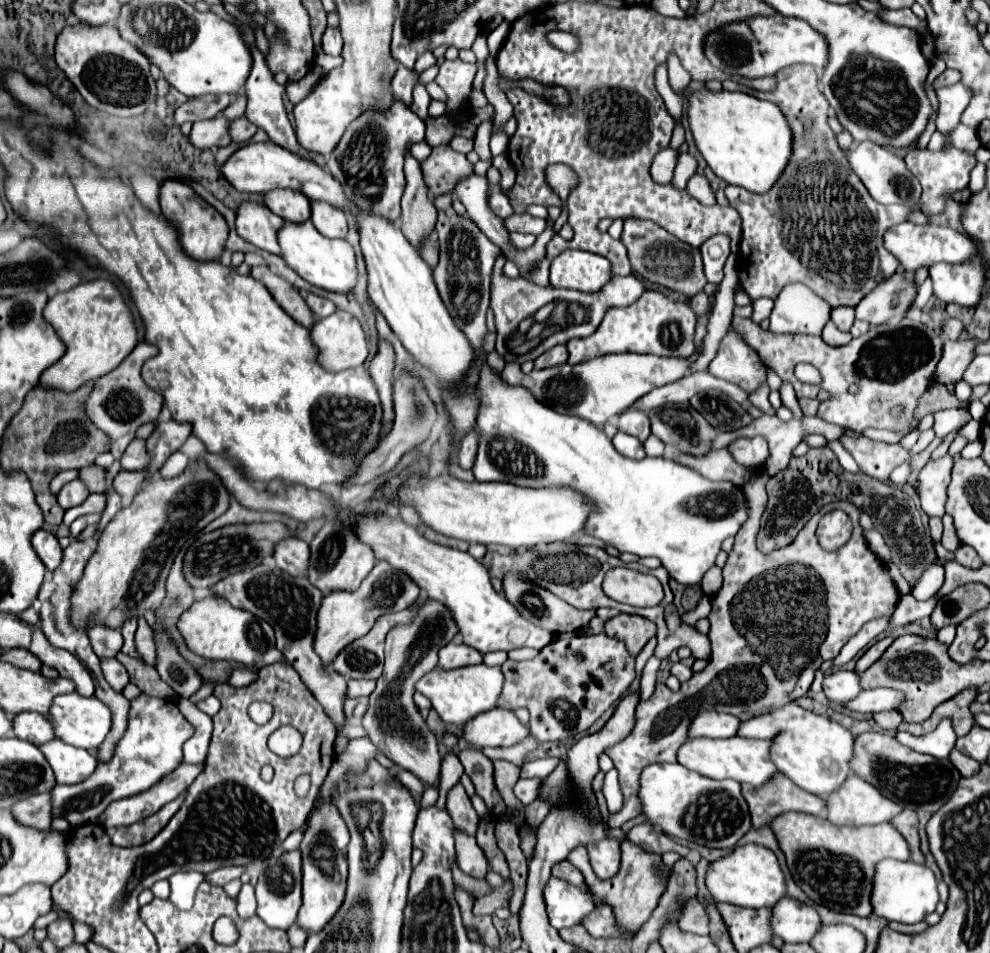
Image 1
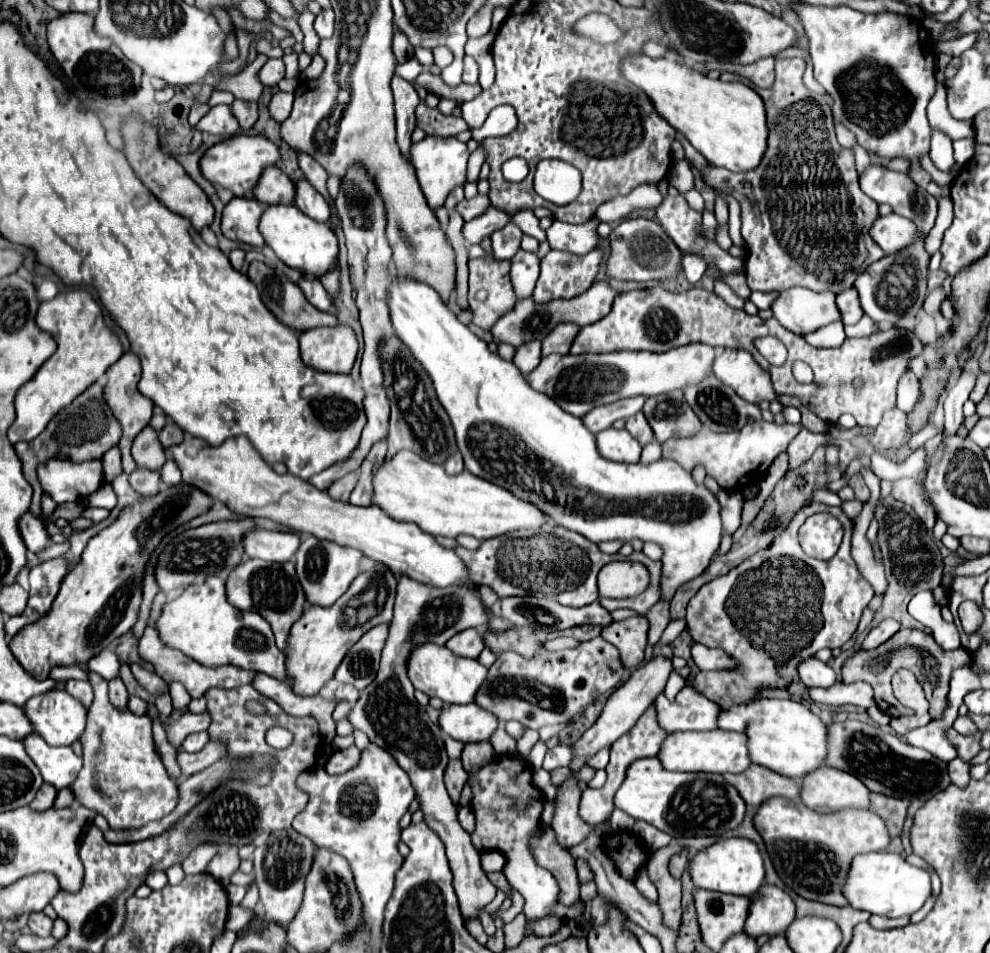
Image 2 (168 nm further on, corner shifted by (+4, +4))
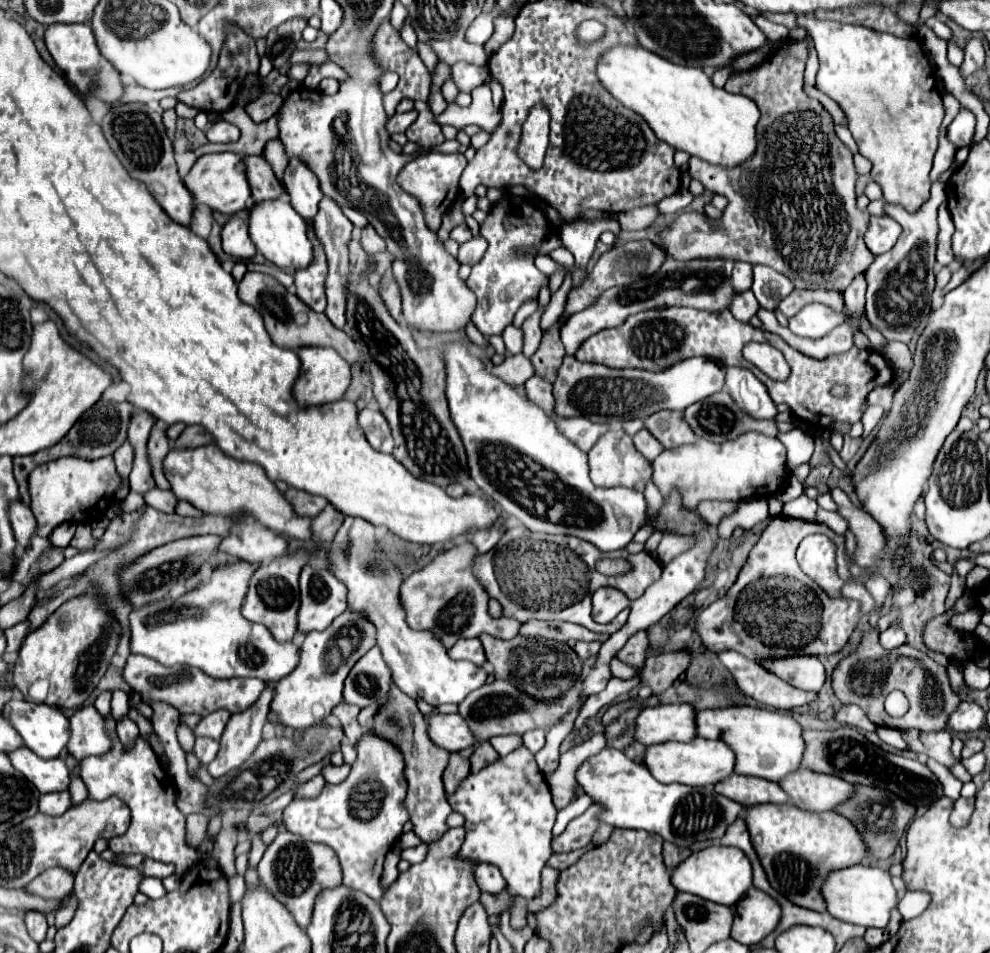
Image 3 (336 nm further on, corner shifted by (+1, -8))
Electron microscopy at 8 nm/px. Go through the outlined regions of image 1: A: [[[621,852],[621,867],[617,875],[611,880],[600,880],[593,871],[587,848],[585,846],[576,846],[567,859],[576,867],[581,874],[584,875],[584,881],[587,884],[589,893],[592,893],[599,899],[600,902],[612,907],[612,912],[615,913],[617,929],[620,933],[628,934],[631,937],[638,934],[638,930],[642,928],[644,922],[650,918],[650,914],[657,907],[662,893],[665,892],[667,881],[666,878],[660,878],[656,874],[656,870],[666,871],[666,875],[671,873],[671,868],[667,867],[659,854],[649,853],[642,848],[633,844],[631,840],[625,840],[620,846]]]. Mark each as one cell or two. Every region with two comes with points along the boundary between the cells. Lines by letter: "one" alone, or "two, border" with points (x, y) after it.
A: one

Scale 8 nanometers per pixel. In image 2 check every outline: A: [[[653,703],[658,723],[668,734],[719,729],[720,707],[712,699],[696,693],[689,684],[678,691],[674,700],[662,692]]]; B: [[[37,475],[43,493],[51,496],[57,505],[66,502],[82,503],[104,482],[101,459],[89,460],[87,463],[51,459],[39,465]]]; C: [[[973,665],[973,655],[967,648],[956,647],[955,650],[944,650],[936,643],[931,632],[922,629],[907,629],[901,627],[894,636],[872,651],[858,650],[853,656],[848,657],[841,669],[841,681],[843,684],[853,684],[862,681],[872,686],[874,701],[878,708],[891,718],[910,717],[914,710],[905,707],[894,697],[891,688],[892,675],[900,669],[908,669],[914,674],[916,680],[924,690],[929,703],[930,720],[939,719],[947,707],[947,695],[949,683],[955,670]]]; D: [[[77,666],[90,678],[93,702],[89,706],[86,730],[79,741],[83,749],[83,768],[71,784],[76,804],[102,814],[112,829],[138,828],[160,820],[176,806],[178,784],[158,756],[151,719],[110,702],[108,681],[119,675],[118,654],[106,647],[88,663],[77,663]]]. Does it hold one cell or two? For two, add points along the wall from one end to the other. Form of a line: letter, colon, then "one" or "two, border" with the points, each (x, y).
A: one
B: one
C: one
D: two, border (87, 663), (89, 669), (97, 672), (107, 681)

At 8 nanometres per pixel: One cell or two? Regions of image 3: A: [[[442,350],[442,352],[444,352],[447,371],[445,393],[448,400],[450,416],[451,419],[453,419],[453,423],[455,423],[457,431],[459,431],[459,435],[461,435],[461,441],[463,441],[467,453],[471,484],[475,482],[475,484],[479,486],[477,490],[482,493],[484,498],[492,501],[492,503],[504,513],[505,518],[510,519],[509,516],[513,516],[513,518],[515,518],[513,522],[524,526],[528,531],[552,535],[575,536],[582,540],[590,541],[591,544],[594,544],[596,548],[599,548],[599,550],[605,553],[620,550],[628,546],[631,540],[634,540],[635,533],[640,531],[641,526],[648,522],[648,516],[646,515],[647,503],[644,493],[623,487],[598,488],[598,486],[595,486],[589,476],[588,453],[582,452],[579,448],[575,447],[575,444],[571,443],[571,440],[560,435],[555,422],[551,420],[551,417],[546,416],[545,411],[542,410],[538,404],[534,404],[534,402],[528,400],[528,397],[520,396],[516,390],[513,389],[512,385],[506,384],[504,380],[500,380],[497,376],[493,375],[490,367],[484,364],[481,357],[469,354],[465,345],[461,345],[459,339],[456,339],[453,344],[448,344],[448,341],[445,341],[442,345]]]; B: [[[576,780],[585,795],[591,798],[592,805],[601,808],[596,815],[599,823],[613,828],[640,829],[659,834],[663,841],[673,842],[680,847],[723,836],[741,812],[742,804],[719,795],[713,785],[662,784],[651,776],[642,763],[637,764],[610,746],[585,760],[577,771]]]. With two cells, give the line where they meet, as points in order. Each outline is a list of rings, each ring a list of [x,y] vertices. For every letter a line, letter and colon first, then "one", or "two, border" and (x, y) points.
A: one
B: one

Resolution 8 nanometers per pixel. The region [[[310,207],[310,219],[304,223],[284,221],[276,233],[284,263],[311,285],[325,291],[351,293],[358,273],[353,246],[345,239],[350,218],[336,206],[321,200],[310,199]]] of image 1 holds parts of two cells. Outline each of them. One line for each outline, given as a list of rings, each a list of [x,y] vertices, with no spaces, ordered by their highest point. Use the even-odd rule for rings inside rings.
[[[310,199],[310,207],[311,215],[309,220],[322,235],[330,239],[345,238],[347,236],[350,218],[344,211],[321,200]]]
[[[309,219],[304,223],[284,221],[276,236],[284,263],[305,282],[325,291],[351,293],[357,284],[357,262],[353,246],[345,238],[327,238]]]

